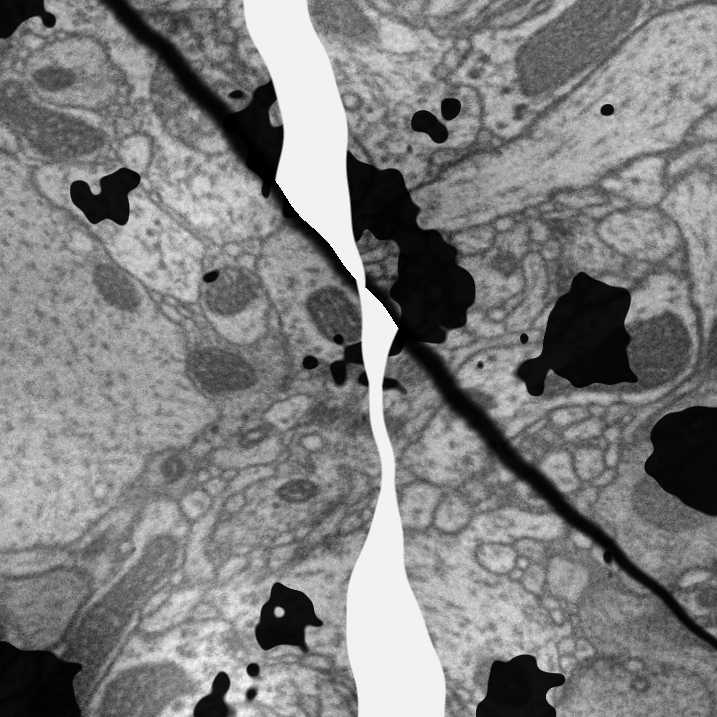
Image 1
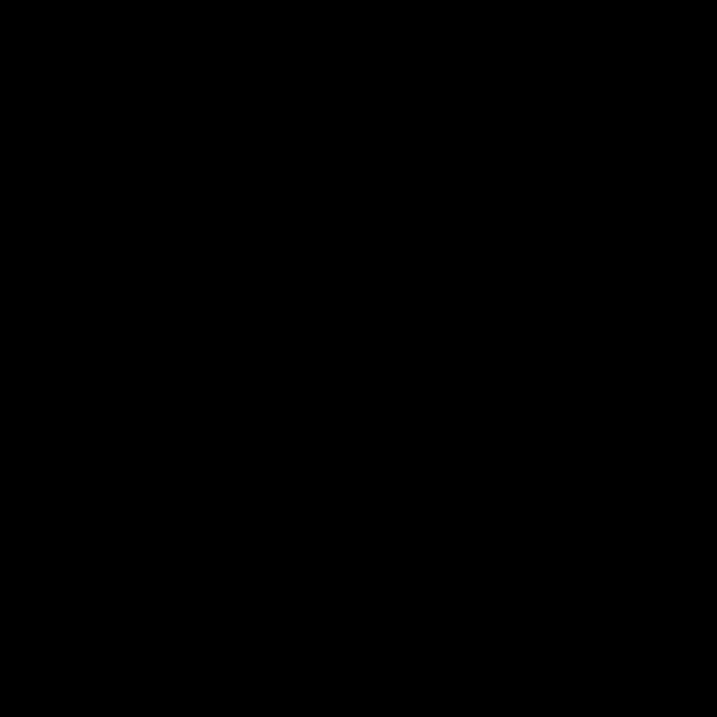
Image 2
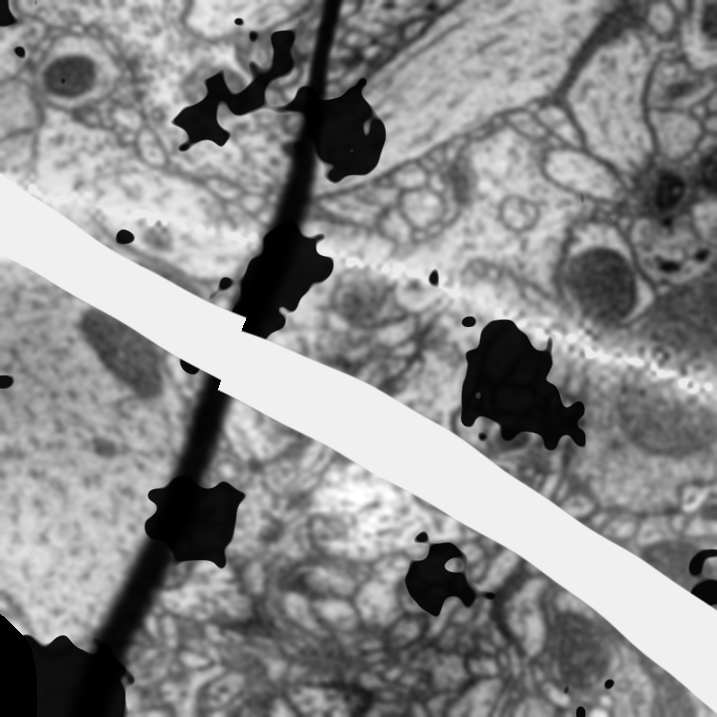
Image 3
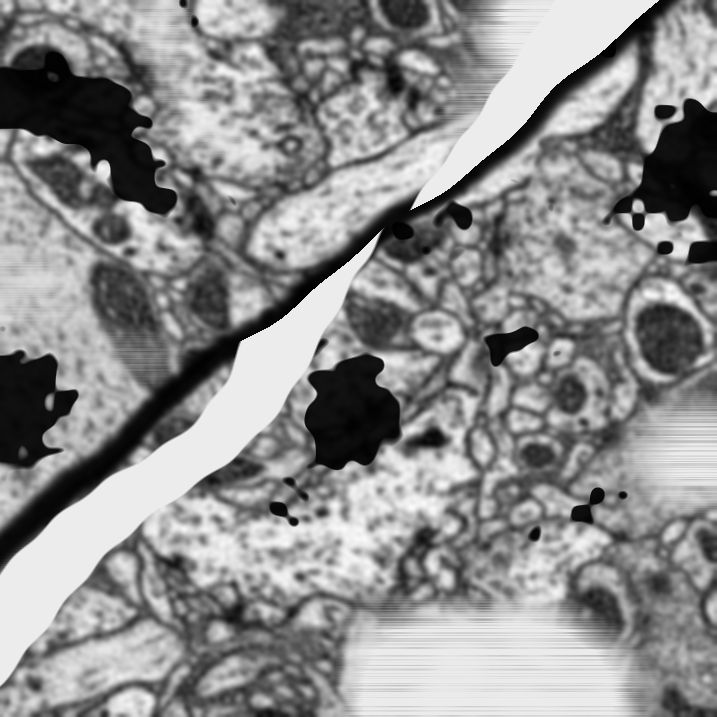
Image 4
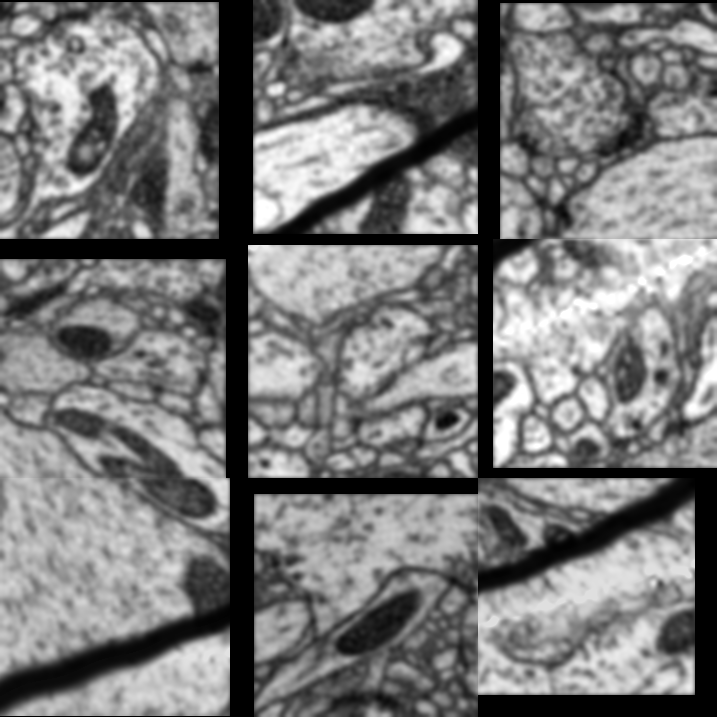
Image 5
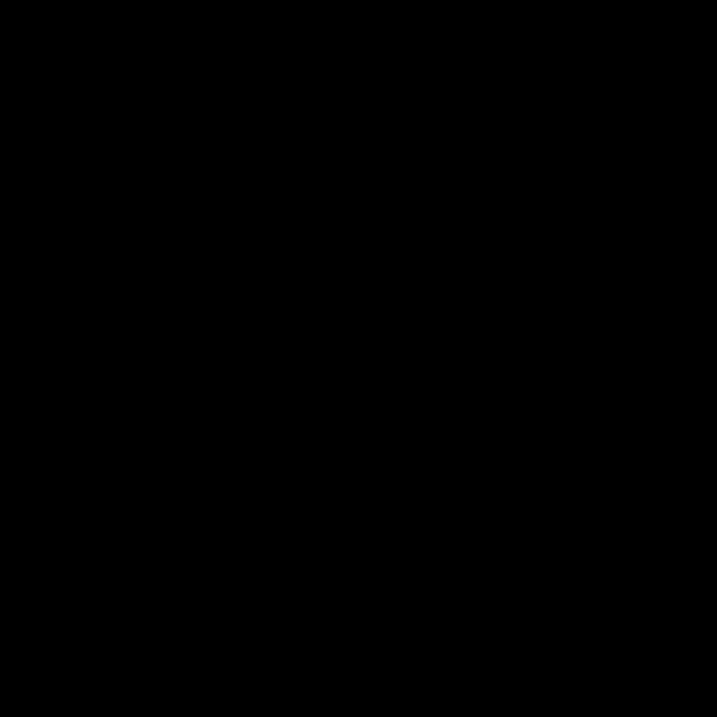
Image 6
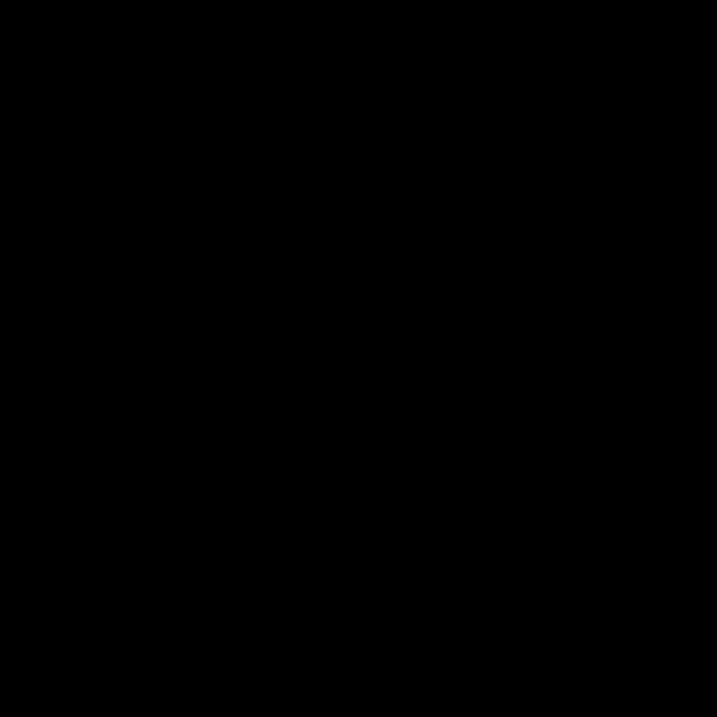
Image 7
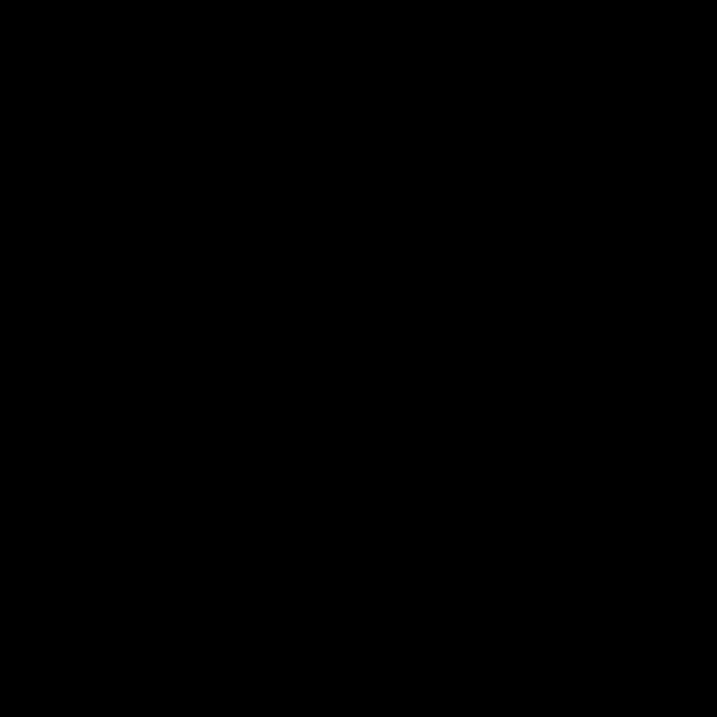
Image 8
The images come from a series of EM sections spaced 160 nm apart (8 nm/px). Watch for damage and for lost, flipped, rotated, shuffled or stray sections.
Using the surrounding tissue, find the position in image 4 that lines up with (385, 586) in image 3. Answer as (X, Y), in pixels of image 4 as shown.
(380, 569)

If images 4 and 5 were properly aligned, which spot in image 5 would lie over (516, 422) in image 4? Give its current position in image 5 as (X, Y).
(573, 410)

